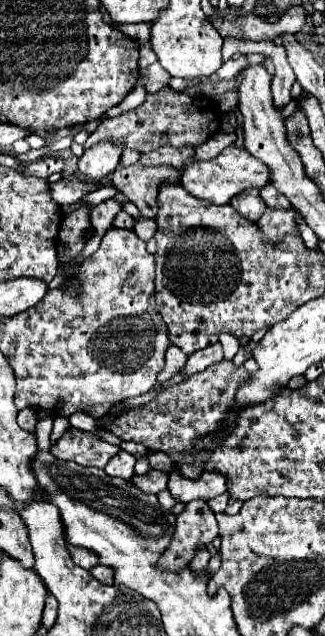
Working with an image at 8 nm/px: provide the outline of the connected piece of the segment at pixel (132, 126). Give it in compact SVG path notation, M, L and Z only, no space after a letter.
M164 86L160 92L148 94L142 106L100 122L100 126L88 136L84 148L90 148L100 140L118 140L118 138L124 138L126 148L138 152L150 152L164 144L174 148L184 148L184 146L198 148L202 142L206 142L220 130L220 118L222 118L220 110L216 108L214 102L200 104L198 100L186 98L184 92L176 92L174 88Z

